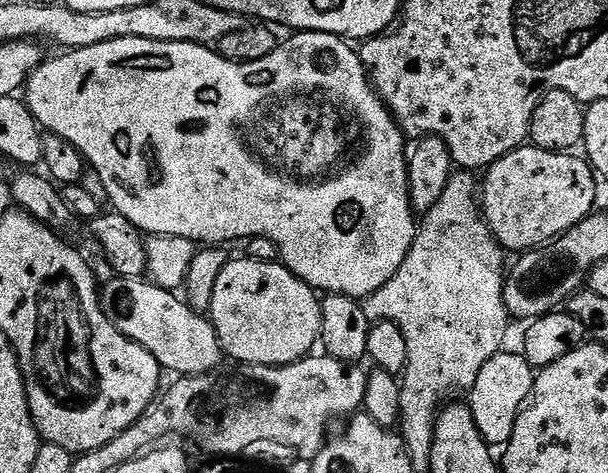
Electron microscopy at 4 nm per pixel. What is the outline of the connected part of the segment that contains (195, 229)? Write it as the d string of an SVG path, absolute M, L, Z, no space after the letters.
M295 31L291 36L294 36L291 40L283 39L268 58L243 64L224 58L213 47L192 42L116 38L112 42L100 42L100 46L76 48L58 54L62 56L55 60L47 59L30 75L24 89L24 103L46 132L54 132L67 140L87 165L100 174L100 182L104 182L113 211L128 218L128 222L135 224L144 234L188 238L202 246L222 246L227 243L225 240L246 242L263 236L278 247L281 263L311 288L322 294L351 296L353 300L361 301L380 290L380 286L400 270L418 233L419 221L410 207L408 190L408 140L379 100L366 75L361 55L355 49L353 52L347 41L327 32Z

